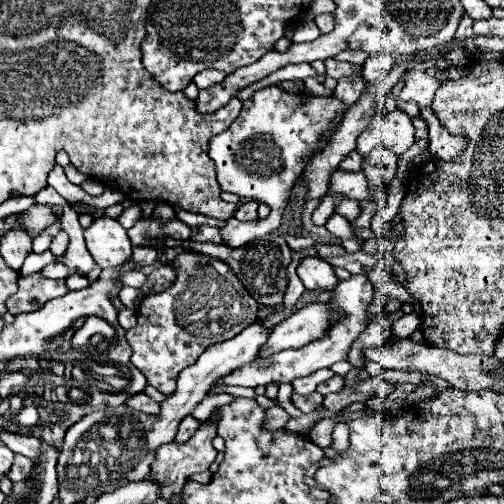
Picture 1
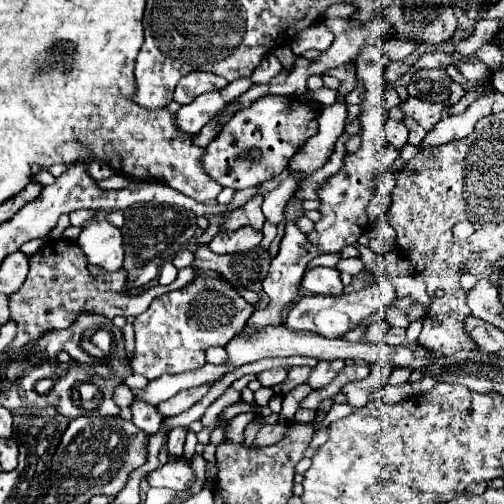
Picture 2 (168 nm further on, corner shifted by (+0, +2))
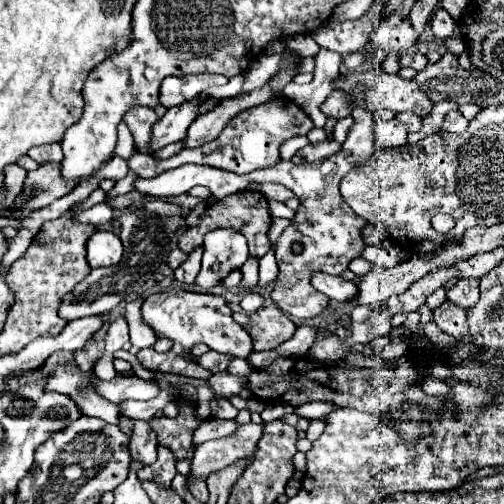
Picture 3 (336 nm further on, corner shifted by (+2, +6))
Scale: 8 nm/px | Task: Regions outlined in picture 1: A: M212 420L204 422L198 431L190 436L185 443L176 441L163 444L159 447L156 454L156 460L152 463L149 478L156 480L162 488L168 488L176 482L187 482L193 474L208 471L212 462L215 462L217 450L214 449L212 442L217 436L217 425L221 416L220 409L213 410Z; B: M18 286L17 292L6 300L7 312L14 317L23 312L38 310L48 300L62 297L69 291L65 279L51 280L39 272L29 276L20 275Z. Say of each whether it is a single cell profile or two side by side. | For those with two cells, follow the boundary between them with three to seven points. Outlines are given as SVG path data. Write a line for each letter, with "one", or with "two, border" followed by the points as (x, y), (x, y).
A: one
B: one

